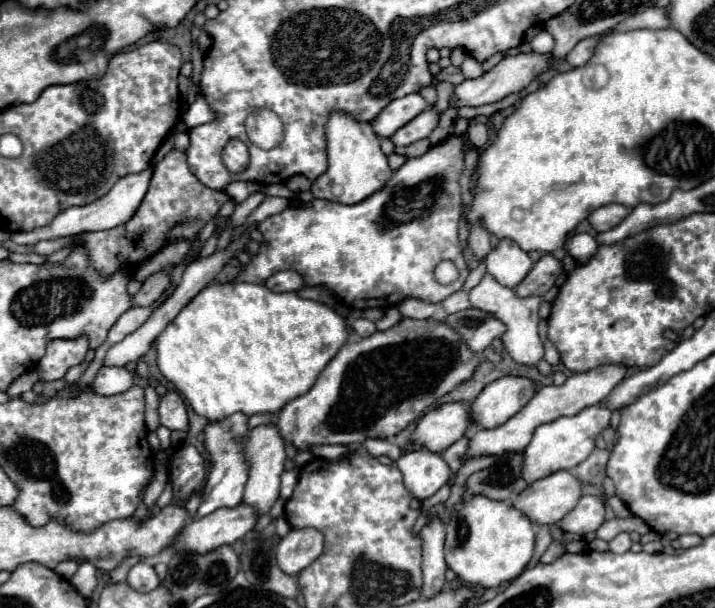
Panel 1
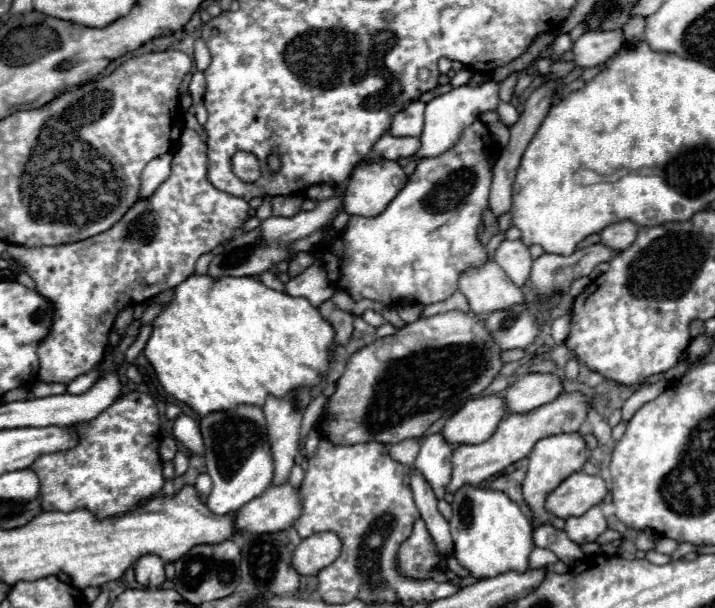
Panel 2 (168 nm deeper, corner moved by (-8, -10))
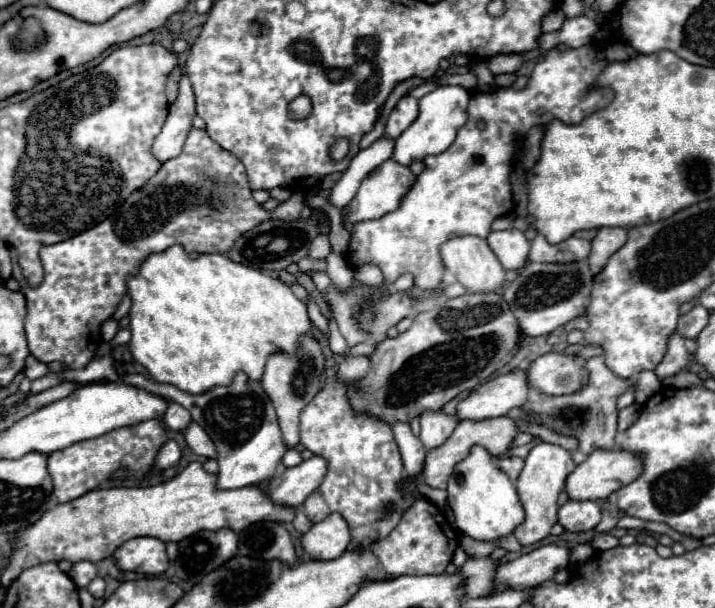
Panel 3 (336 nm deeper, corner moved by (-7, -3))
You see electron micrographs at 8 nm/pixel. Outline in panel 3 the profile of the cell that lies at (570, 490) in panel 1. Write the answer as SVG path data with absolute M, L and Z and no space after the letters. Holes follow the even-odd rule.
M595 449L581 465L575 467L575 471L567 477L567 495L569 499L575 501L585 501L585 499L607 499L613 491L621 489L623 485L629 485L631 481L635 481L635 477L639 477L639 473L643 473L643 455L639 453L631 453L625 449Z

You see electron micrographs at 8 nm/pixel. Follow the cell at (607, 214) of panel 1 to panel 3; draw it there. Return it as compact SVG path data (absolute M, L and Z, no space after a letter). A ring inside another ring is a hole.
M621 227L599 229L595 239L591 241L591 253L587 257L591 273L597 275L603 269L603 265L609 261L609 257L625 245L625 241L627 241L627 229Z

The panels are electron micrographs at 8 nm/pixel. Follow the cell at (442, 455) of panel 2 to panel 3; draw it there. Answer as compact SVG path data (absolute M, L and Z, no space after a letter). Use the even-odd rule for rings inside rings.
M427 411L421 415L421 435L419 439L423 441L425 449L435 449L439 445L443 445L443 441L447 441L447 437L453 433L455 425L459 423L459 419L455 415L447 415L441 411Z

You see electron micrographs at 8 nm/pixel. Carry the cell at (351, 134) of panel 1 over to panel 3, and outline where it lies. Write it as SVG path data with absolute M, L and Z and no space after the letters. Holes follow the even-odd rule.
M387 159L371 175L363 179L357 195L349 203L347 219L351 223L359 223L379 219L395 211L413 183L415 175L409 167L399 165L393 159Z

